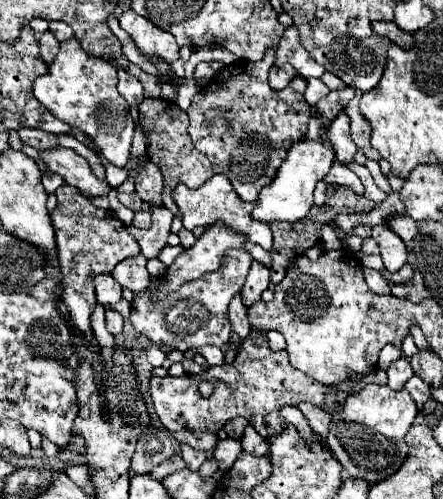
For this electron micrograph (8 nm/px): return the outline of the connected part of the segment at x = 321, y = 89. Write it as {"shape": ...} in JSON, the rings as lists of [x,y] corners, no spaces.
{"shape":[[[311,77],[311,79],[307,79],[307,91],[305,91],[305,101],[309,103],[309,105],[315,105],[321,97],[325,97],[329,93],[329,89],[327,89],[327,85],[323,83],[323,81],[319,81],[319,79],[315,79],[315,77]]]}

